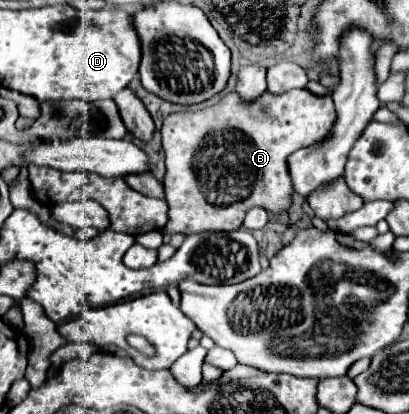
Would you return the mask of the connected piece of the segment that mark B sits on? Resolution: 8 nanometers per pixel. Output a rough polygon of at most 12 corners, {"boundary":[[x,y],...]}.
{"boundary":[[235,91],[165,117],[167,233],[285,211],[331,95]]}

